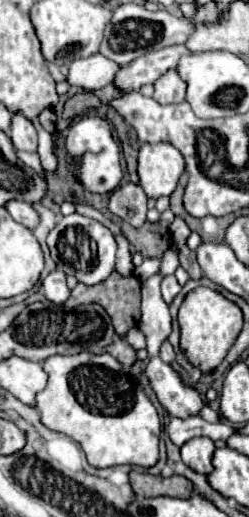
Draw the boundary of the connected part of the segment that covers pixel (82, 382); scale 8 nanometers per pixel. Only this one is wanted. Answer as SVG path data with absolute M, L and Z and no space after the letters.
M83 351L77 355L53 355L45 359L43 369L49 375L49 381L35 399L41 423L51 431L75 439L93 467L125 463L153 467L159 457L161 419L141 383L121 367L123 365L109 353L93 355Z

